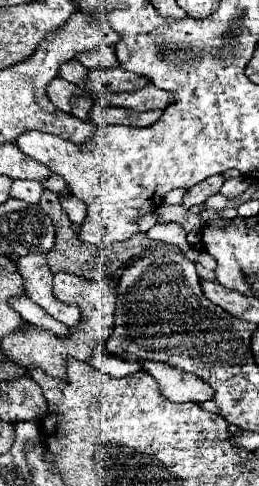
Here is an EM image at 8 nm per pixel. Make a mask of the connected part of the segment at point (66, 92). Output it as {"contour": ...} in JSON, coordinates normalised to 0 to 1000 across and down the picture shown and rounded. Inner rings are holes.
{"contour":[[[216,156],[185,177],[178,177],[178,193],[185,193],[185,202],[201,206],[201,214],[216,218],[216,222],[232,222],[239,230],[270,230],[270,202],[278,198],[309,198],[309,193],[324,193],[332,185],[324,181],[301,181],[293,173],[278,173],[278,169],[247,169],[247,160],[232,160],[232,156]]]}

